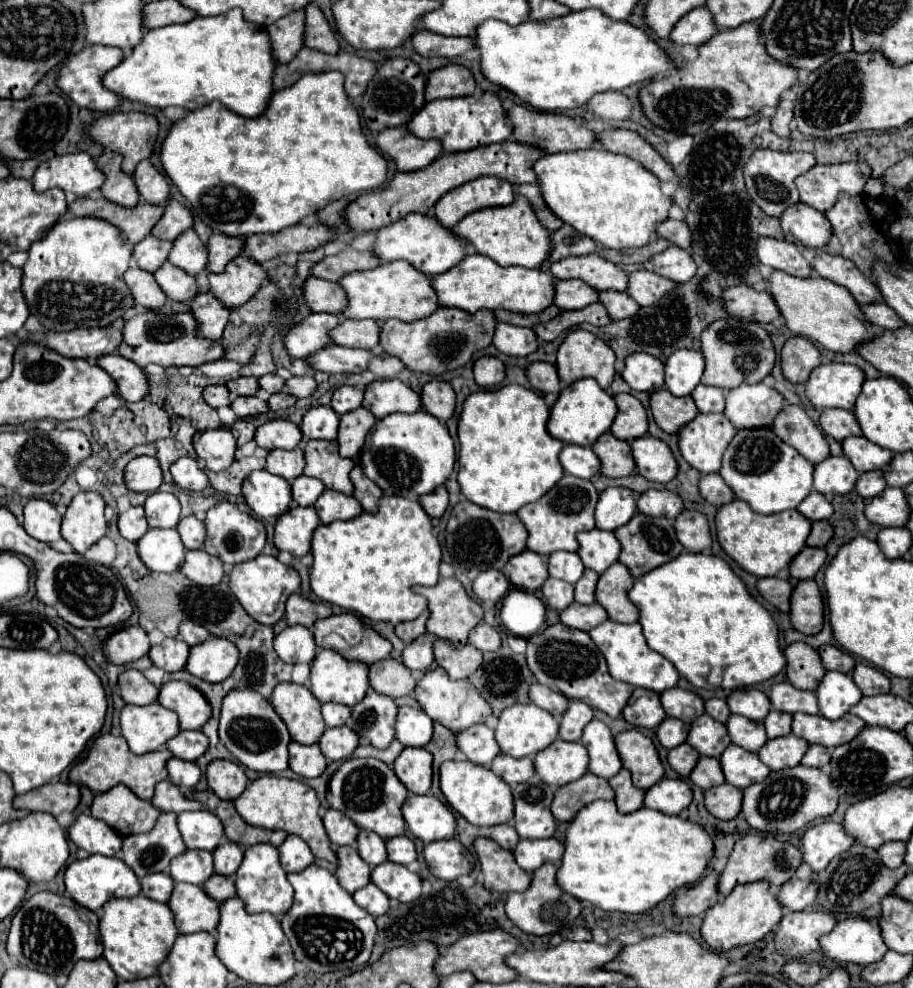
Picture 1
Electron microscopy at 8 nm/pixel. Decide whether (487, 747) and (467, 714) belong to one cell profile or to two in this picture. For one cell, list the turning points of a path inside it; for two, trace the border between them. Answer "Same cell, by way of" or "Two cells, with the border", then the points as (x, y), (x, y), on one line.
Two cells, with the border (457, 735), (460, 732), (466, 730), (466, 728), (470, 728), (470, 726), (473, 726), (474, 724), (488, 722)

